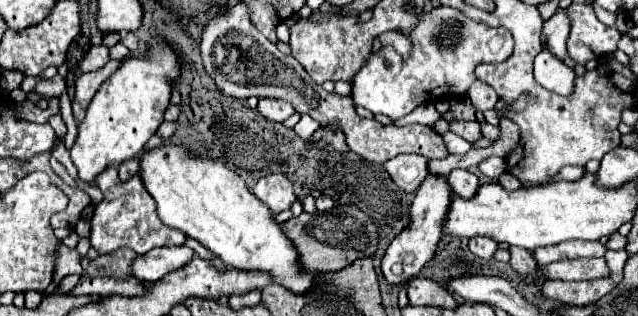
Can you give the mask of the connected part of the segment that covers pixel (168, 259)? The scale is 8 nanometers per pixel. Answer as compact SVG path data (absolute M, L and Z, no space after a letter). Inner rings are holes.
M186 245L152 249L146 255L138 255L132 261L130 275L136 277L140 283L144 283L144 281L154 283L154 281L160 281L164 275L182 269L194 257L196 257L196 253L192 249L188 249Z

